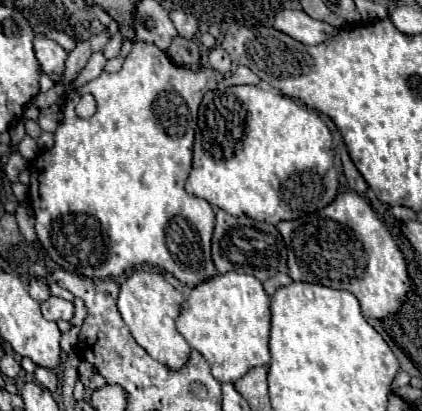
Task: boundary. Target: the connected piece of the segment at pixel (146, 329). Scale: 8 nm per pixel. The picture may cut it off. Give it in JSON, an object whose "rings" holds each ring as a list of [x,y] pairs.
{"rings":[[[136,270],[128,280],[120,286],[118,296],[118,310],[128,324],[134,340],[160,364],[168,366],[170,370],[180,370],[188,358],[190,358],[190,346],[188,342],[178,334],[176,330],[176,318],[182,310],[184,294],[170,286],[162,274],[158,272],[146,272]]]}

